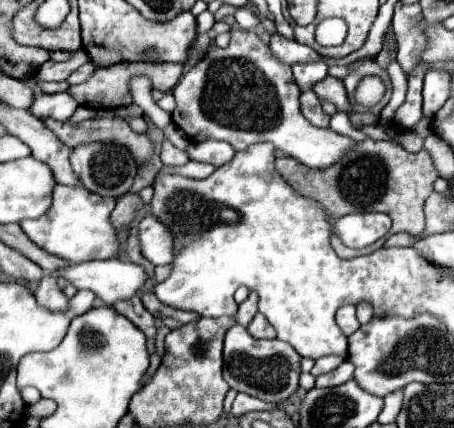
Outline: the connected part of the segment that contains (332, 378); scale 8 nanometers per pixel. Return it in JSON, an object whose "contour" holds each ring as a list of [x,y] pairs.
{"contour":[[[344,363],[338,369],[322,375],[322,377],[316,377],[316,387],[336,387],[336,385],[342,385],[348,379],[352,379],[352,373],[354,373],[354,365]]]}

